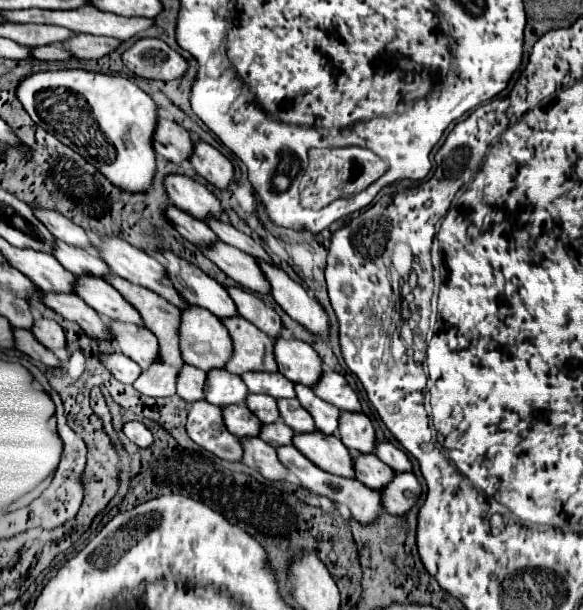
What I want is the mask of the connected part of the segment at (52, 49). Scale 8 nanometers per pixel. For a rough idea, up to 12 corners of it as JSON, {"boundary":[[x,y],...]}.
{"boundary":[[58,45],[34,47],[30,55],[42,61],[70,59]]}

